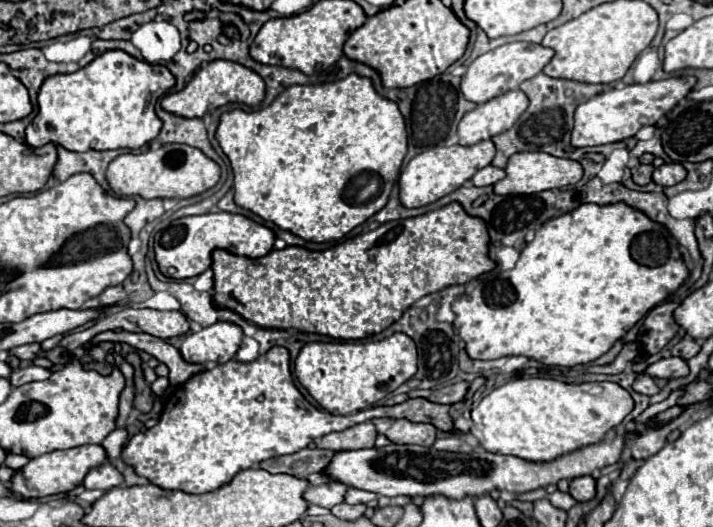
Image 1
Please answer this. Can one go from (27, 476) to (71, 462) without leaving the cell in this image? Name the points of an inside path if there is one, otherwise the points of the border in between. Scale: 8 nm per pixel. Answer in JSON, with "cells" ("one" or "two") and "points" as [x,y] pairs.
{"cells":"one","points":[[50,472]]}

